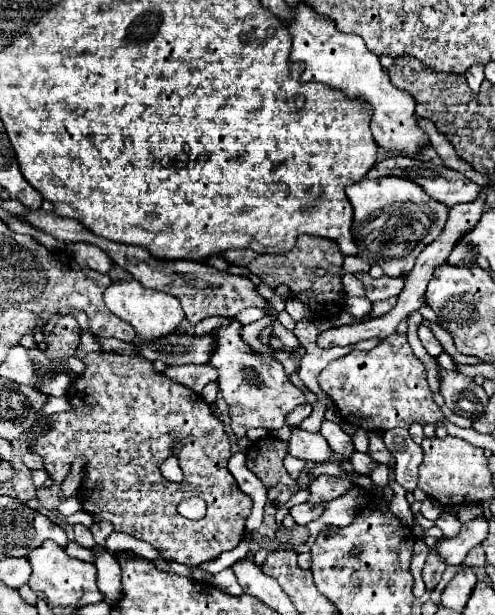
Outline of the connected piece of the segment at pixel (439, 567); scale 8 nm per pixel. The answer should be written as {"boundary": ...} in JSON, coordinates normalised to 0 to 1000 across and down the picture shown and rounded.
{"boundary":[[[883,876],[883,883],[875,889],[867,889],[867,899],[863,899],[863,912],[859,912],[859,922],[855,922],[855,945],[863,951],[863,958],[879,958],[883,948],[891,945],[891,935],[899,928],[899,912],[887,909],[887,902],[879,899],[883,886],[891,883],[891,876]]]}

